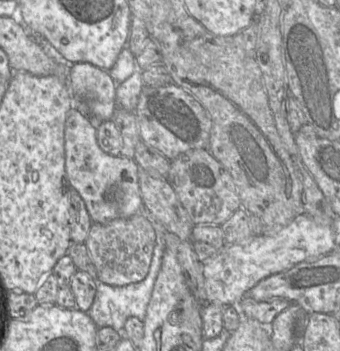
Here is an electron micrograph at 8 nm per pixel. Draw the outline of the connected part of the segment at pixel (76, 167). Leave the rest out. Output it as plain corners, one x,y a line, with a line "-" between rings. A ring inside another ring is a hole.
74,106
68,112
65,123
65,170
70,188
76,190
83,199
93,223
107,224
116,219
128,219
146,212
139,186
140,167
136,161
104,152
97,142
97,123
81,114

